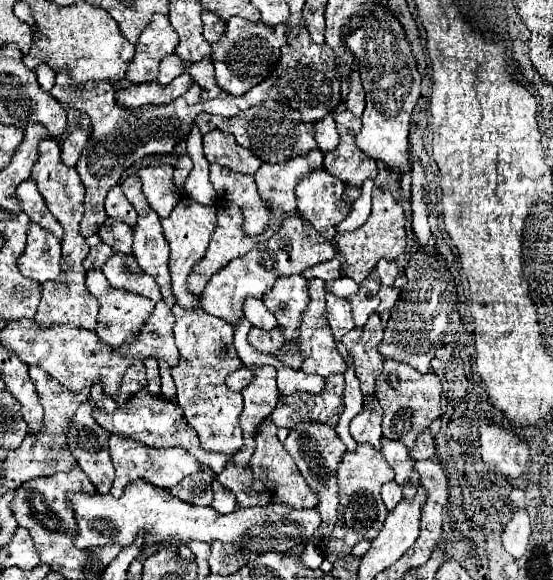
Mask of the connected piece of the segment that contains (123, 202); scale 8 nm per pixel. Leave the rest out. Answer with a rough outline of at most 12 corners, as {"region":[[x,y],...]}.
{"region":[[120,186],[106,196],[106,214],[136,226],[136,210]]}

